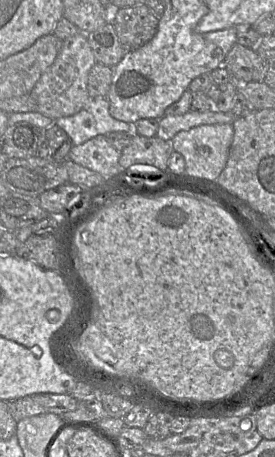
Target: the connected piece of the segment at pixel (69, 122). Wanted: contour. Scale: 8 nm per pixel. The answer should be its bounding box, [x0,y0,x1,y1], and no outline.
[54,96,135,146]

